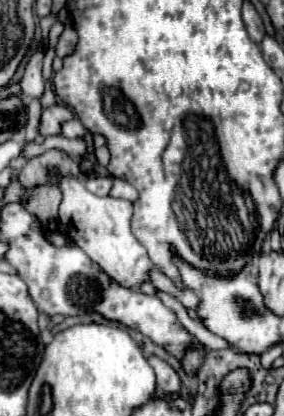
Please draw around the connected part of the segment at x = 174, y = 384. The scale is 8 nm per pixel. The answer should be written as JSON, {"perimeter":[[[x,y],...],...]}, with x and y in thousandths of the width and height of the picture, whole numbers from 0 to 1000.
{"perimeter":[[[525,858],[525,873],[553,901],[553,945],[546,950],[581,954],[581,950],[609,950],[637,935],[637,911],[588,868],[574,868],[560,858]]]}

